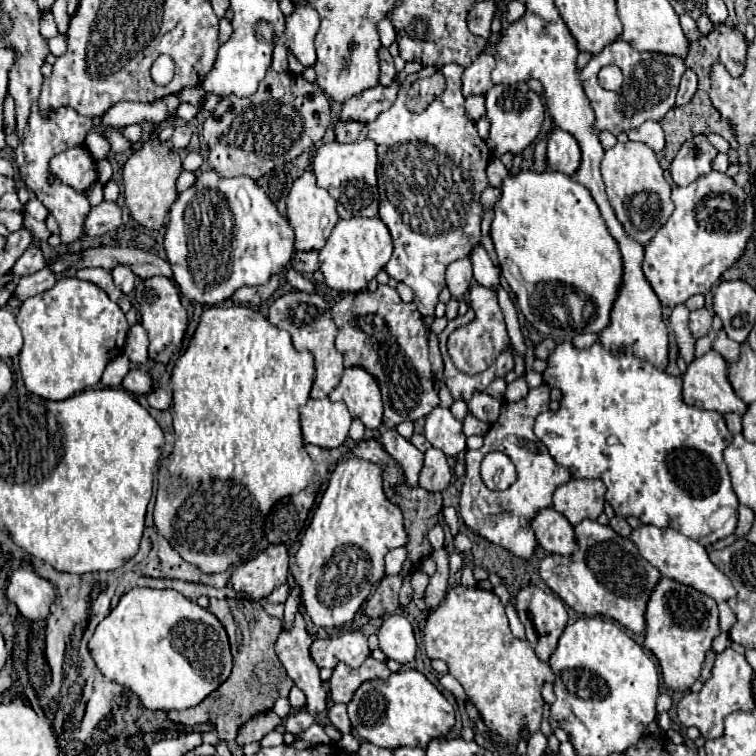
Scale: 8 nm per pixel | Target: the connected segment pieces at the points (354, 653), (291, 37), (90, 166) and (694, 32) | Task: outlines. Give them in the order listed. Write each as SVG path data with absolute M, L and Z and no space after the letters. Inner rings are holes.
M346 631L336 637L316 639L312 643L310 653L320 669L322 667L334 669L340 661L346 661L346 665L356 669L370 655L370 649L368 649L368 639L362 631Z
M298 3L294 13L286 17L286 31L284 41L290 47L292 55L304 65L312 67L316 63L316 49L314 49L314 37L320 27L318 11L310 5Z
M82 145L52 157L50 171L76 191L86 191L92 183L96 183L96 163L90 151Z
M682 15L682 17L680 17L680 23L682 23L682 29L684 29L684 33L686 33L686 37L688 37L690 41L696 41L696 39L702 37L702 33L698 31L698 27L696 27L696 23L694 23L692 17Z

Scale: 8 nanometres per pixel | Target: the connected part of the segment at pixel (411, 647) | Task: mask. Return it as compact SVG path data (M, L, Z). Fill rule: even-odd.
M390 615L378 631L380 649L388 659L398 661L400 665L412 663L416 655L416 639L410 621L404 615Z

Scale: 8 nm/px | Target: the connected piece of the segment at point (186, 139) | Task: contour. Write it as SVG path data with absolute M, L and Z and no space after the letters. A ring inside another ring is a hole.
M178 125L178 127L174 129L172 139L170 139L170 147L172 147L174 151L184 149L184 147L190 143L190 137L192 137L192 131L190 131L186 125Z

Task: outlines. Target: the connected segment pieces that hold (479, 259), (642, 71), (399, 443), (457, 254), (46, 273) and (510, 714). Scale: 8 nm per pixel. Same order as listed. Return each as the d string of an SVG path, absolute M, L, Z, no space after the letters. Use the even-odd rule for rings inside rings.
M476 245L472 249L470 259L472 259L472 265L474 265L474 279L484 287L494 289L500 283L500 269L490 261L484 247Z
M618 39L612 45L608 45L602 53L594 55L588 65L580 71L580 83L584 87L584 93L594 109L594 129L596 131L610 131L614 135L622 131L636 129L644 121L660 121L676 103L676 93L678 93L678 83L682 73L686 71L684 61L680 57L672 55L660 55L660 53L642 53L630 47L626 41ZM606 65L616 65L624 73L624 85L620 91L608 91L600 87L598 83L598 73Z
M386 429L380 437L384 449L400 463L404 471L404 483L410 487L418 485L418 475L422 469L422 451L406 441L396 429Z
M460 65L444 67L446 91L426 111L412 113L406 109L408 87L432 73L436 69L424 67L408 75L396 103L380 113L374 123L348 121L336 125L336 141L340 143L372 139L378 145L380 219L388 225L394 239L394 253L384 271L414 289L414 305L422 317L434 313L438 295L446 287L446 267L470 255L470 249L480 241L480 193L488 185L486 167L492 159L492 151L476 131L476 121L466 115L460 79L464 69Z
M44 267L42 271L32 273L30 277L20 277L16 283L16 289L14 289L14 297L18 301L24 301L26 297L40 295L42 291L48 291L54 283L56 283L56 275L48 267Z
M462 585L448 591L446 599L434 607L426 619L424 625L424 647L426 655L430 659L442 659L448 665L448 673L460 681L464 691L468 693L468 699L476 705L476 709L482 715L482 721L492 731L492 741L496 745L508 741L518 743L520 731L526 727L530 733L538 731L542 721L542 683L554 683L554 673L550 665L540 661L532 649L532 645L526 639L518 639L512 635L508 627L508 617L504 611L504 605L492 591L482 589L466 589Z

